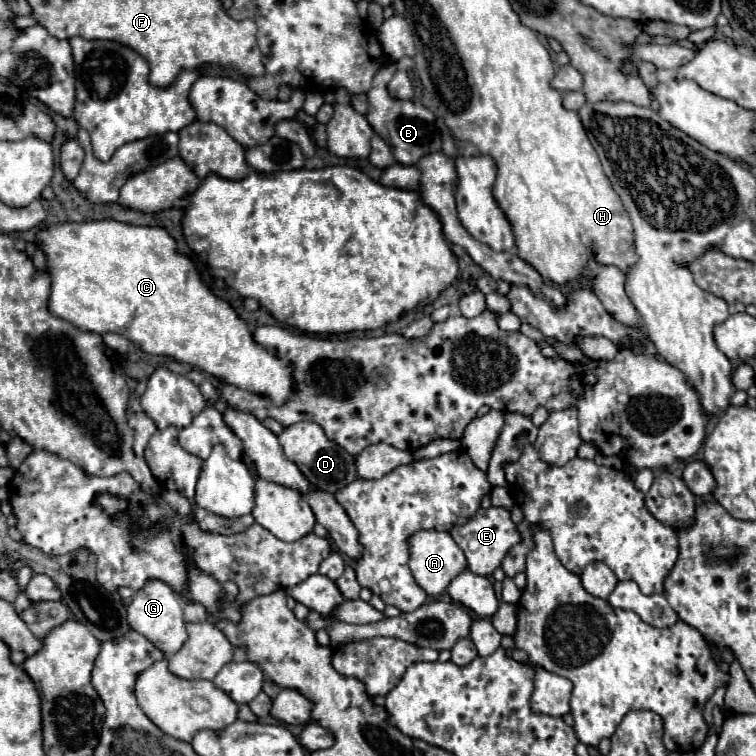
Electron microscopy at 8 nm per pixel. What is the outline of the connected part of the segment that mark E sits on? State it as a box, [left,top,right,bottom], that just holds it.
[450,505,522,577]

